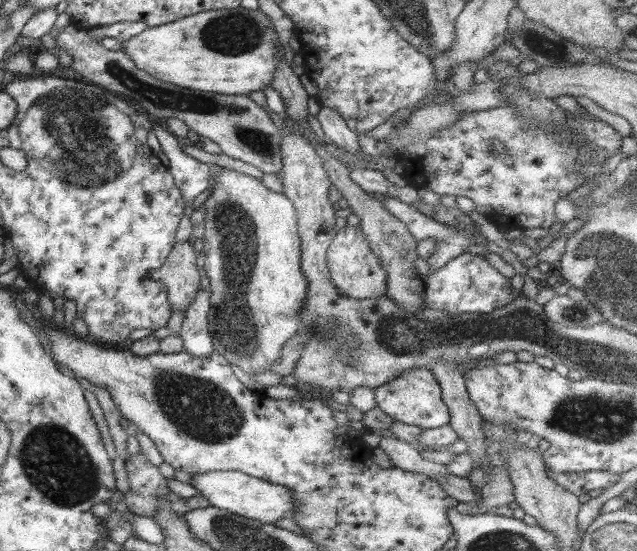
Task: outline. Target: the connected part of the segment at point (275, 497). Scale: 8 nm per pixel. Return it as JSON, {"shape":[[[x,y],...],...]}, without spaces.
{"shape":[[[210,471],[192,475],[192,486],[200,491],[200,495],[209,500],[211,506],[236,513],[238,516],[260,521],[261,523],[277,523],[279,519],[289,516],[298,508],[292,491],[285,486],[269,483],[251,477],[239,471]]]}

